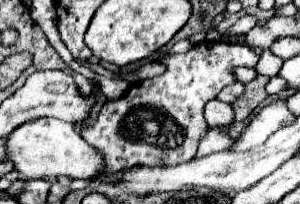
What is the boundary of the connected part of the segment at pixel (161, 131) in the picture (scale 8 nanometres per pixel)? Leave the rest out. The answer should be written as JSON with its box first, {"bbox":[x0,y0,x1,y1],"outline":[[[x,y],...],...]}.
{"bbox":[81,43,259,173],"outline":[[[197,43],[187,53],[169,55],[163,65],[167,71],[153,79],[137,81],[117,99],[107,101],[97,121],[81,131],[83,139],[103,151],[105,169],[115,173],[135,165],[177,165],[195,157],[199,139],[208,124],[203,117],[207,101],[235,81],[231,69],[255,67],[259,55],[247,45]]]}

